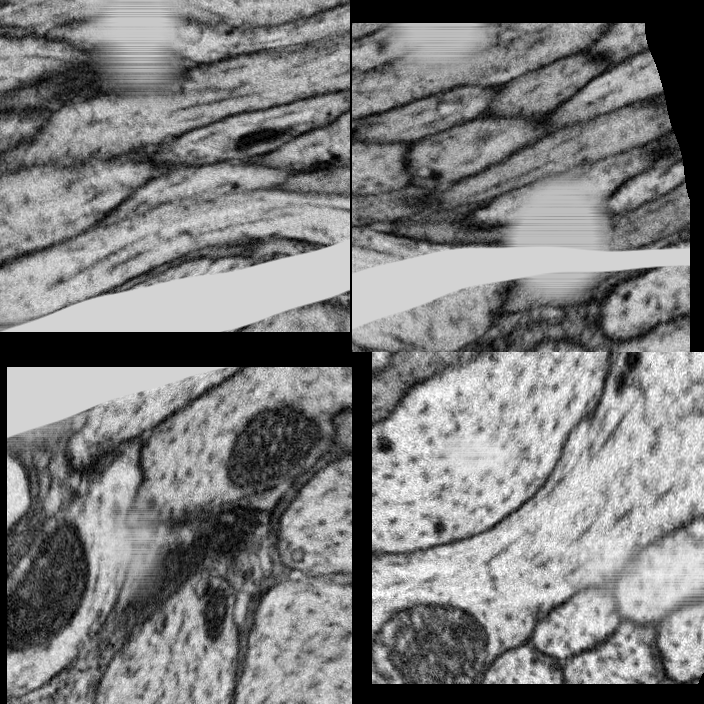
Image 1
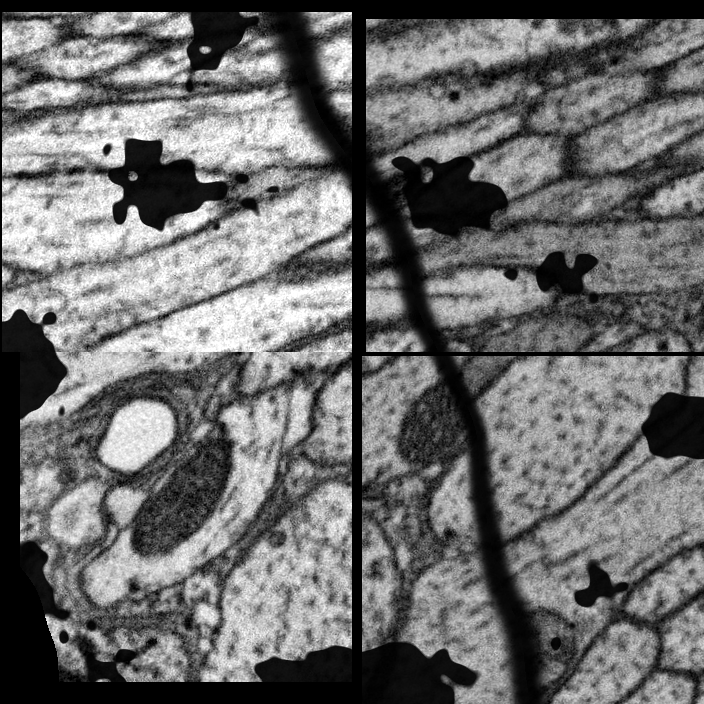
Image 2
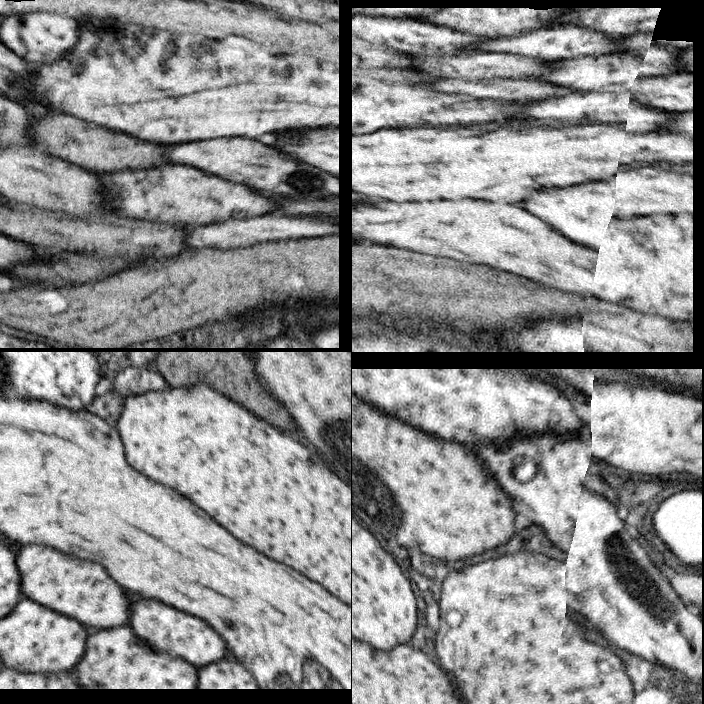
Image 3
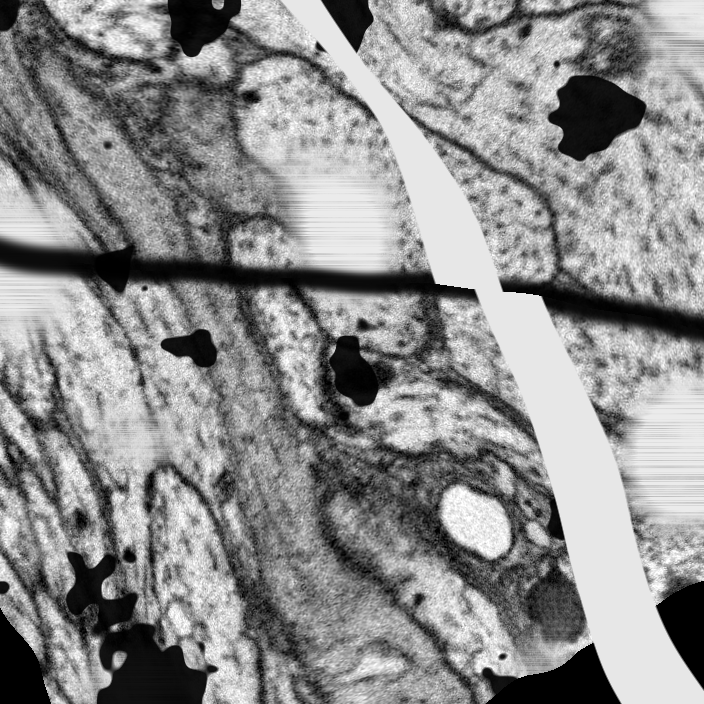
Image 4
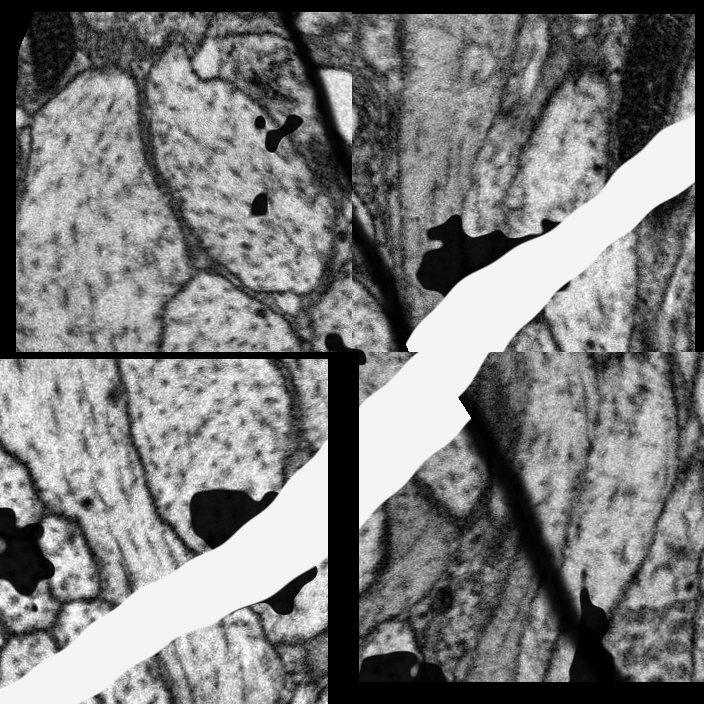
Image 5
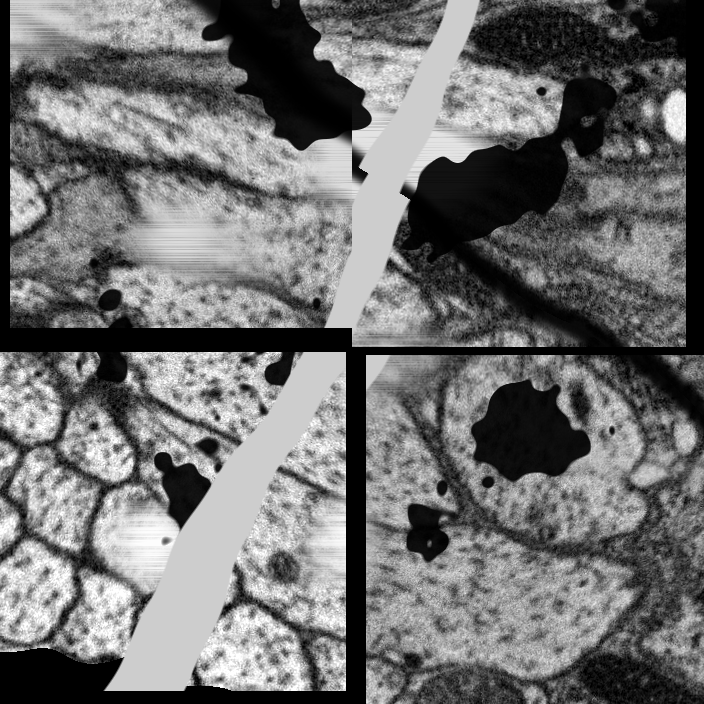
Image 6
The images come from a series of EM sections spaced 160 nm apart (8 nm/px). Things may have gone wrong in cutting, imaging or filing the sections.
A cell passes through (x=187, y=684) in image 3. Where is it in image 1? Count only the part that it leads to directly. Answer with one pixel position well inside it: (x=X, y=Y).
(x=631, y=667)

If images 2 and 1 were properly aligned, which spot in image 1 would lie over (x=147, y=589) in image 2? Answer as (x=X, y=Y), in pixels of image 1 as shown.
(x=20, y=677)

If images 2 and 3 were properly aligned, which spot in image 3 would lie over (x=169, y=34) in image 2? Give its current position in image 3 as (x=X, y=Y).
(x=606, y=68)

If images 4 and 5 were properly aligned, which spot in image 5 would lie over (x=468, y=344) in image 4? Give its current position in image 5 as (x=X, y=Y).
(x=292, y=231)

